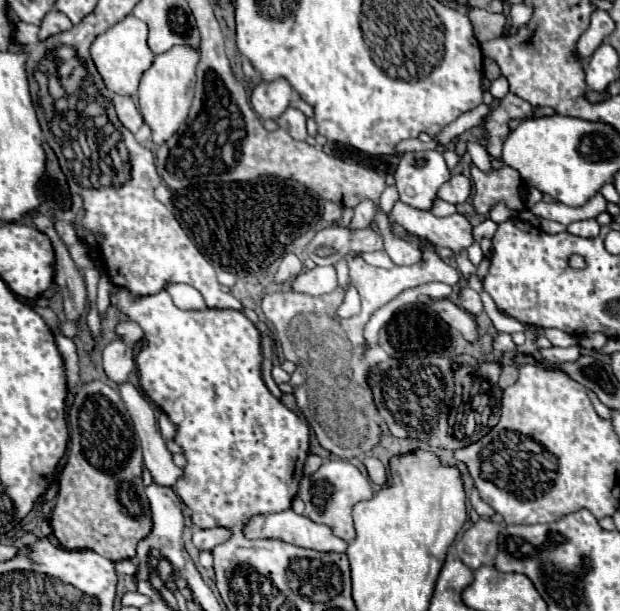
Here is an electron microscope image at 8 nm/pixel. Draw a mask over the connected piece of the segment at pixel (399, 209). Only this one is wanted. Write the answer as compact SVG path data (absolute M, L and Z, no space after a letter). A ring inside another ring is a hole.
M396 202L388 216L390 222L398 222L400 226L406 228L406 232L430 240L436 246L446 246L454 254L466 250L474 242L472 226L462 214L436 218L428 210L416 210L410 208L408 204Z

